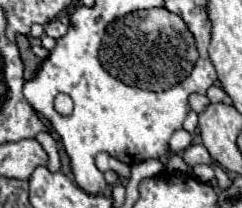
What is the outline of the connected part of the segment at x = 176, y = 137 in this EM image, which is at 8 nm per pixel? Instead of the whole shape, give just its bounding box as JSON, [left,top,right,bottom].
[170,130,192,154]

